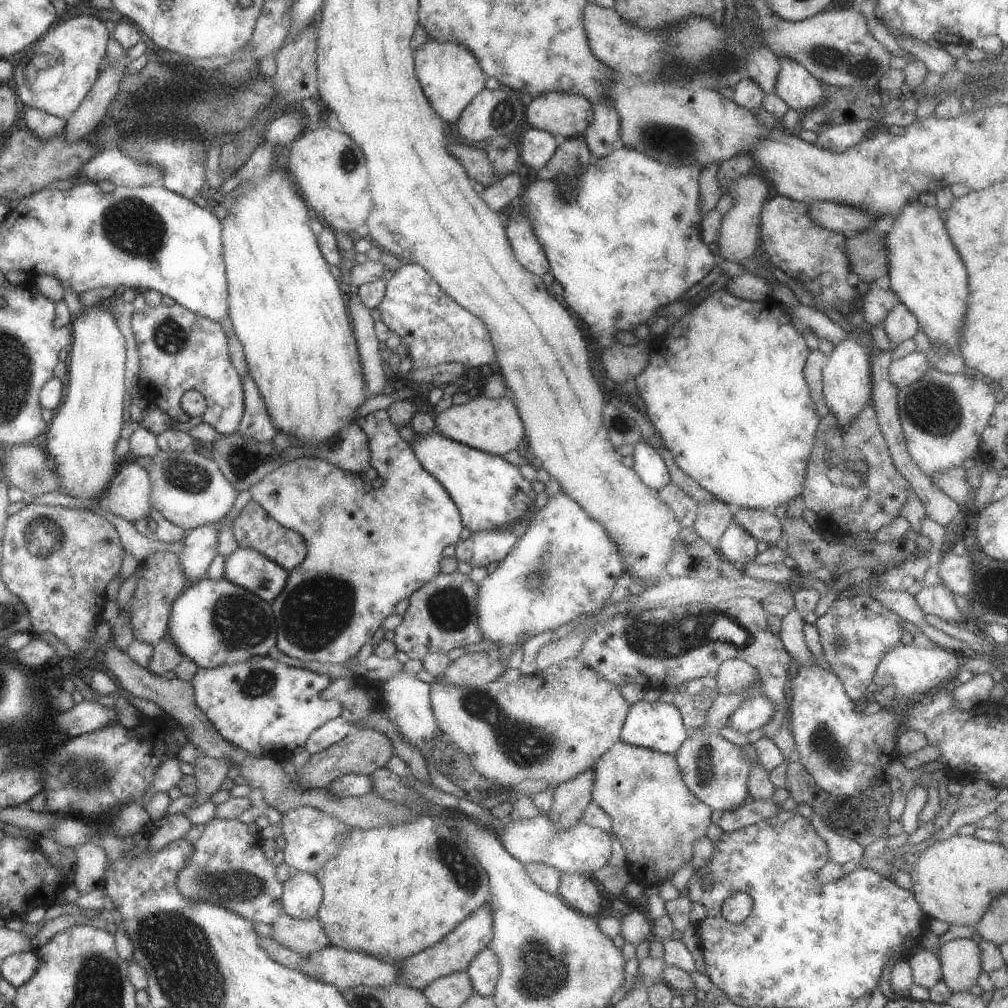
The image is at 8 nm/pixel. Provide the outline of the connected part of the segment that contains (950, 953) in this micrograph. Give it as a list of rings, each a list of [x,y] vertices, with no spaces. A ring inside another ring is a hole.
[[[955,938],[936,949],[940,974],[949,990],[968,992],[981,973],[980,951],[971,938]]]

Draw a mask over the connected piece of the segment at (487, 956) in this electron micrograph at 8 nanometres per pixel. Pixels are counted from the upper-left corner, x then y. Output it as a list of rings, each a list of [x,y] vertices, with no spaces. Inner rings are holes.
[[[483,948],[481,952],[475,954],[463,972],[469,978],[473,994],[491,997],[499,976],[499,964],[489,948]]]

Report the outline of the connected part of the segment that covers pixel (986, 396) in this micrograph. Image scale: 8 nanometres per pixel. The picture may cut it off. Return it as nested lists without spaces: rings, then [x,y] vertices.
[[[936,369],[929,370],[925,378],[911,382],[909,386],[897,390],[897,411],[905,442],[905,454],[909,460],[933,482],[935,474],[943,474],[955,468],[969,457],[976,457],[980,446],[981,430],[987,427],[997,395],[985,380],[963,374],[947,374]]]

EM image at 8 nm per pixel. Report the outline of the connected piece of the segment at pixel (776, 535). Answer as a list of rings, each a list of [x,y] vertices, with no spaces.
[[[736,508],[732,514],[733,522],[739,522],[747,534],[765,544],[775,545],[781,538],[779,520],[771,512],[765,510]]]

